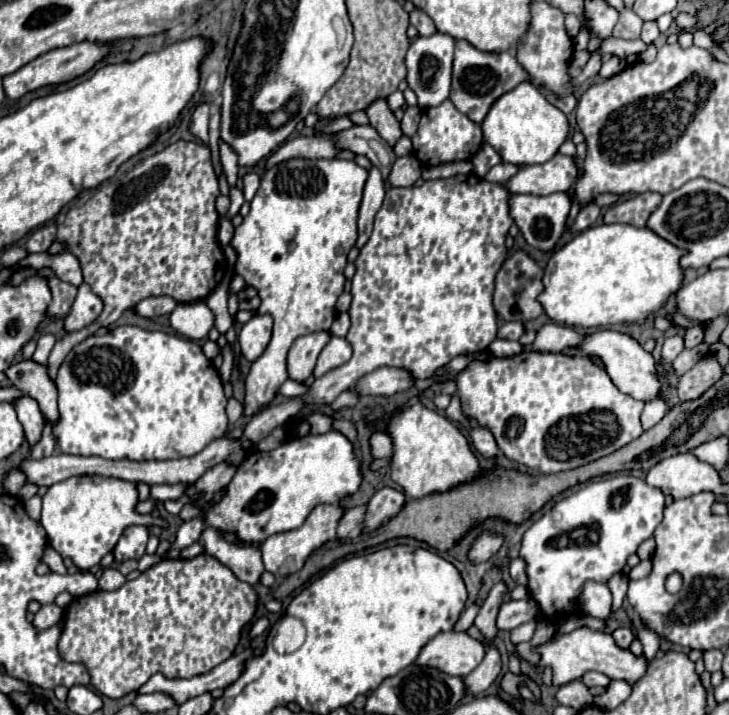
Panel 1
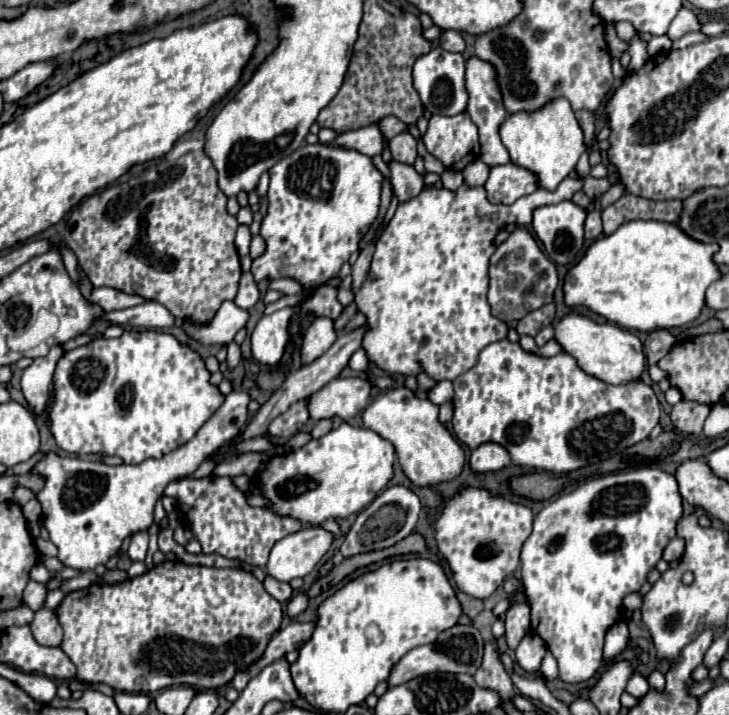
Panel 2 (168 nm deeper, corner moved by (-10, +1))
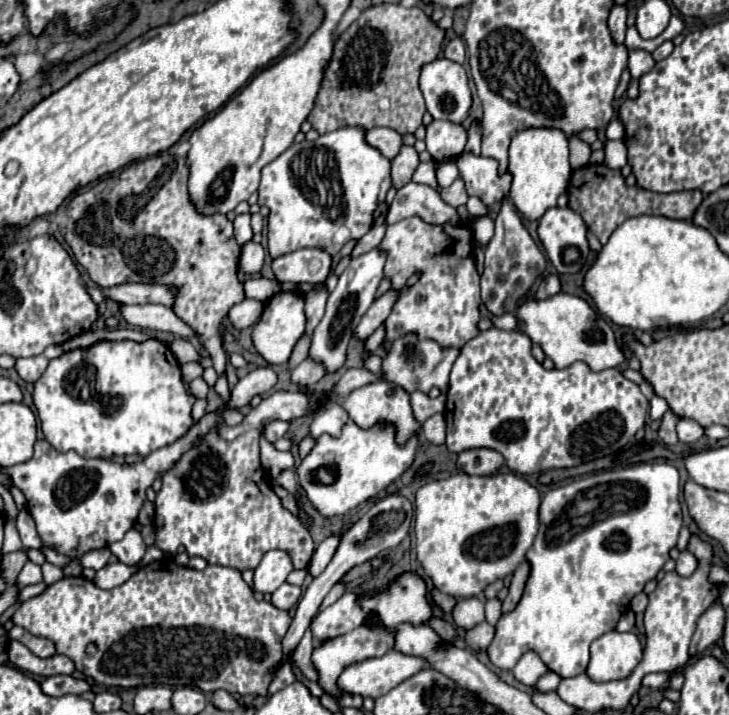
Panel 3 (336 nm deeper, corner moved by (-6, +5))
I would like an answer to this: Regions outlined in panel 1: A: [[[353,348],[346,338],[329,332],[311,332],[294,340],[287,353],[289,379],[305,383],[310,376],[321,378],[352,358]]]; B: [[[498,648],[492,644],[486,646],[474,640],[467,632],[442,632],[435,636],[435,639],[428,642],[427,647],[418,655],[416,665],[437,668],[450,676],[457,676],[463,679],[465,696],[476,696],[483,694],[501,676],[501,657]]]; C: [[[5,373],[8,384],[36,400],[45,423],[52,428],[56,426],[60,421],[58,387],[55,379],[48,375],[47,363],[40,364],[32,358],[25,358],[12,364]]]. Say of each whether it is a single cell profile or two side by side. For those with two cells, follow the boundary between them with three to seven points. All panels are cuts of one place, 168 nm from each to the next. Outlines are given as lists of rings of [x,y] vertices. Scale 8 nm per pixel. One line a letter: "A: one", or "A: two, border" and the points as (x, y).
A: two, border (331, 336), (317, 355), (313, 375)
B: two, border (486, 646), (481, 662), (463, 679)
C: one

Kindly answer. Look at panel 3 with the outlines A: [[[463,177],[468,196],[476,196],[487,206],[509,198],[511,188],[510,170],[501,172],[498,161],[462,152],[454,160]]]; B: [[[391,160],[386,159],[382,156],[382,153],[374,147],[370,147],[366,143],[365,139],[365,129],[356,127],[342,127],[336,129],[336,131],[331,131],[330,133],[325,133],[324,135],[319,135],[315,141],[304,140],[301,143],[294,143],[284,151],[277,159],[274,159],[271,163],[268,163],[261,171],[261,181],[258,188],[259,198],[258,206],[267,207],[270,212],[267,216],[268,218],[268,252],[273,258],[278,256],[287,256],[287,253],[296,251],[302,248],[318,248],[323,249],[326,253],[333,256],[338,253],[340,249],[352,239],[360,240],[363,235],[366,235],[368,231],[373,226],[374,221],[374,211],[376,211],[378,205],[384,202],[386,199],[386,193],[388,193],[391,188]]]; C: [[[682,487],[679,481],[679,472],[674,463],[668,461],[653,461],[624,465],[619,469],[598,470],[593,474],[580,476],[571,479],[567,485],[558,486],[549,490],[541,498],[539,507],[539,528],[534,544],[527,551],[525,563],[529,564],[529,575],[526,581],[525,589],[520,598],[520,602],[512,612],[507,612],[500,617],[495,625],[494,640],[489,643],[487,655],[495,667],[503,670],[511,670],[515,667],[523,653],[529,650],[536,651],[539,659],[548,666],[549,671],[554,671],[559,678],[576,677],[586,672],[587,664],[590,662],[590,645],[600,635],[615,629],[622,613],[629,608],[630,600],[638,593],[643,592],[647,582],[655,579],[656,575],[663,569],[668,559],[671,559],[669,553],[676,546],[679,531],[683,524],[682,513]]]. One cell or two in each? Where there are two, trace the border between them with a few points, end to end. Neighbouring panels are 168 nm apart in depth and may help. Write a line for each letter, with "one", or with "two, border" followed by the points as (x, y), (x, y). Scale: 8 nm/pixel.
A: one
B: one
C: one

